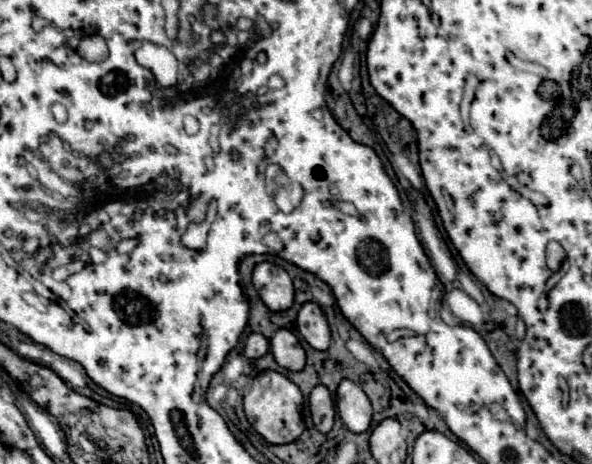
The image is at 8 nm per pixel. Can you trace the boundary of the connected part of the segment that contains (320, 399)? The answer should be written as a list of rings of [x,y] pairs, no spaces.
[[[315,386],[311,396],[309,396],[309,408],[311,408],[311,418],[317,426],[317,430],[321,432],[329,432],[333,426],[333,418],[335,418],[335,408],[333,408],[333,400],[331,400],[331,392],[327,390],[327,386]]]

